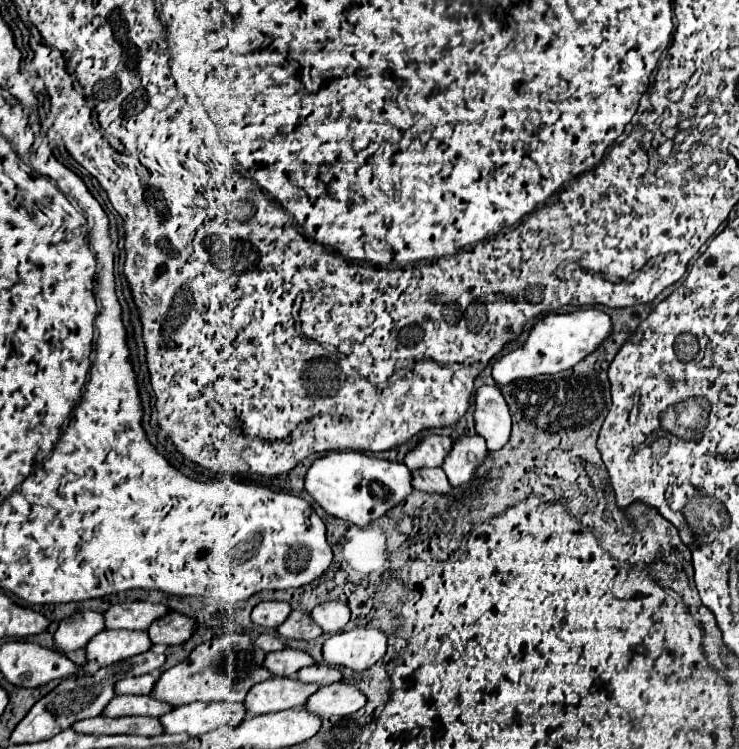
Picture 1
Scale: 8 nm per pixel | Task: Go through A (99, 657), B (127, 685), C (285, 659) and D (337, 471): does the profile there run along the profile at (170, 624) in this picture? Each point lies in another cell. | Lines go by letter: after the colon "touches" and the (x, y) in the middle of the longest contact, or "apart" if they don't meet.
A: touches (150, 637)
B: apart
C: apart
D: apart

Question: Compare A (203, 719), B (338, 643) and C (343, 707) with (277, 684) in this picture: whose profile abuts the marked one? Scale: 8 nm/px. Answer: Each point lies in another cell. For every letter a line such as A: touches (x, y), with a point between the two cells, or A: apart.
A: touches (245, 708)
B: apart
C: touches (311, 695)

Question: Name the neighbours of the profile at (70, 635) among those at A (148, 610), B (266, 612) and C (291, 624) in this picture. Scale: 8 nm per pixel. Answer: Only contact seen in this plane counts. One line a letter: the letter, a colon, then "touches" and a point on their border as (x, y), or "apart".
A: touches (104, 620)
B: apart
C: apart

